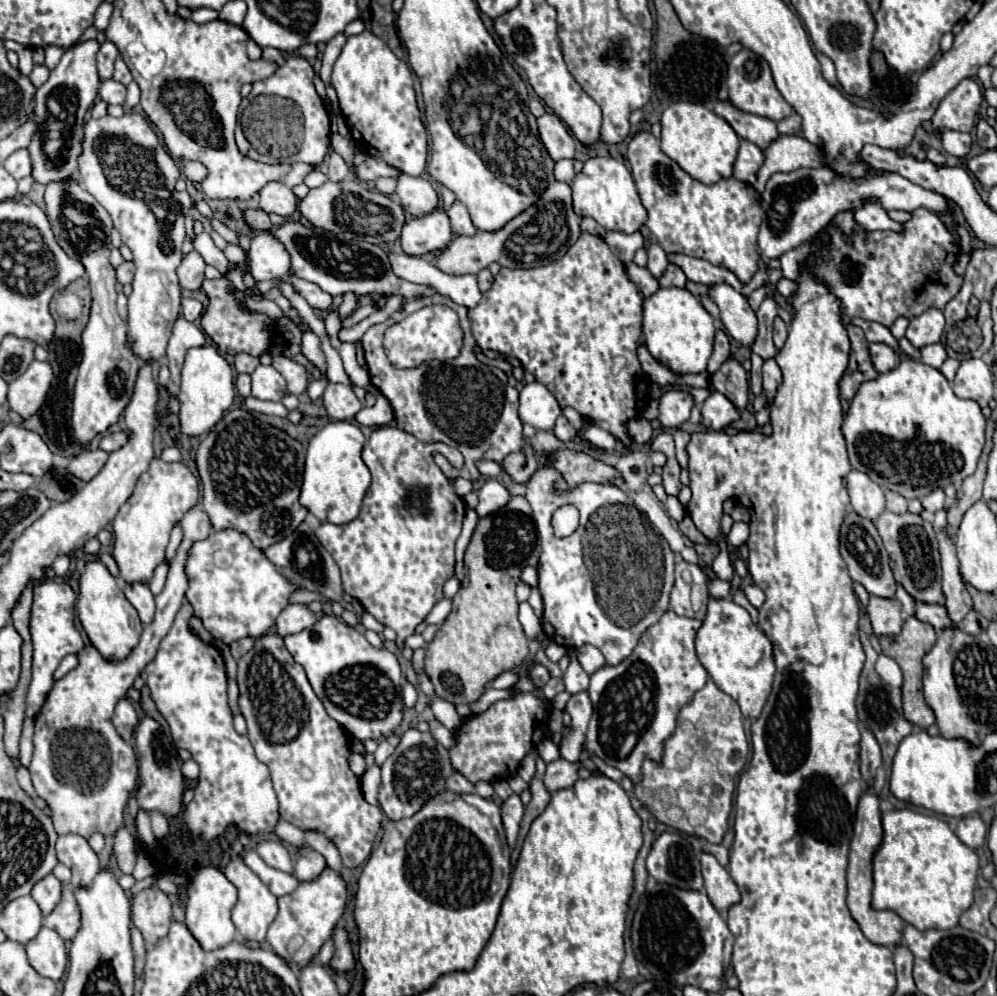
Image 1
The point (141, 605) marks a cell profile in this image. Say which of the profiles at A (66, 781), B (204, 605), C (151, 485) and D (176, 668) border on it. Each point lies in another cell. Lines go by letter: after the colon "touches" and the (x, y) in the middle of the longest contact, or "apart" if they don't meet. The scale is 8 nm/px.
A: touches (154, 613)
B: apart
C: touches (134, 582)
D: apart

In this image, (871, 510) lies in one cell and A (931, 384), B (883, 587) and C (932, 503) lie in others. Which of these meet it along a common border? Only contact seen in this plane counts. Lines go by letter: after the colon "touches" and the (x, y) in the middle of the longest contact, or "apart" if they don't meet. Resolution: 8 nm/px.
A: touches (869, 477)
B: touches (860, 515)
C: apart

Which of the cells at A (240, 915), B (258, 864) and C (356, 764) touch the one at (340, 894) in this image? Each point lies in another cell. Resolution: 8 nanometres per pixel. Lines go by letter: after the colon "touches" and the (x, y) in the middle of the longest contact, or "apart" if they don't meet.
A: touches (272, 921)
B: touches (290, 892)
C: apart

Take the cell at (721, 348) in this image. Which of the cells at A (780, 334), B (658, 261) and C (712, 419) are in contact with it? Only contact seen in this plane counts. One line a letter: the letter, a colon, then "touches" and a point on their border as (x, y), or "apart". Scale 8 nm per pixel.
A: apart
B: apart
C: apart

